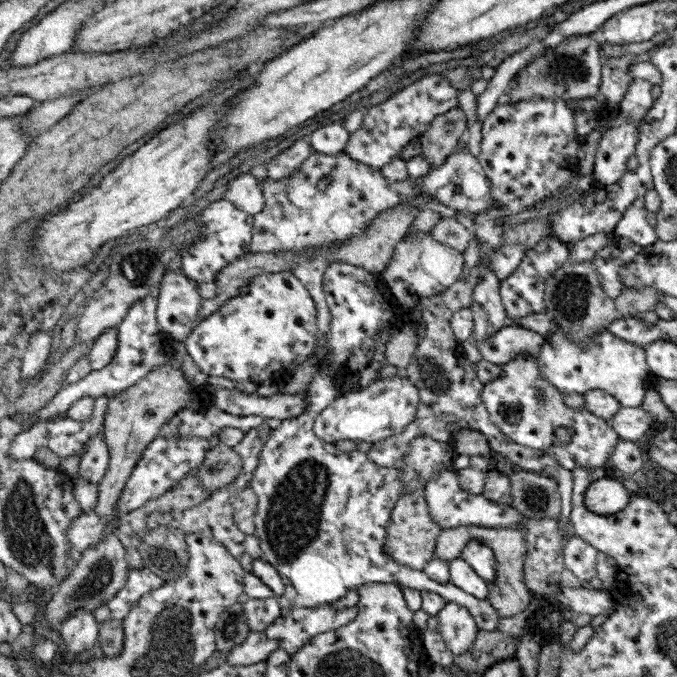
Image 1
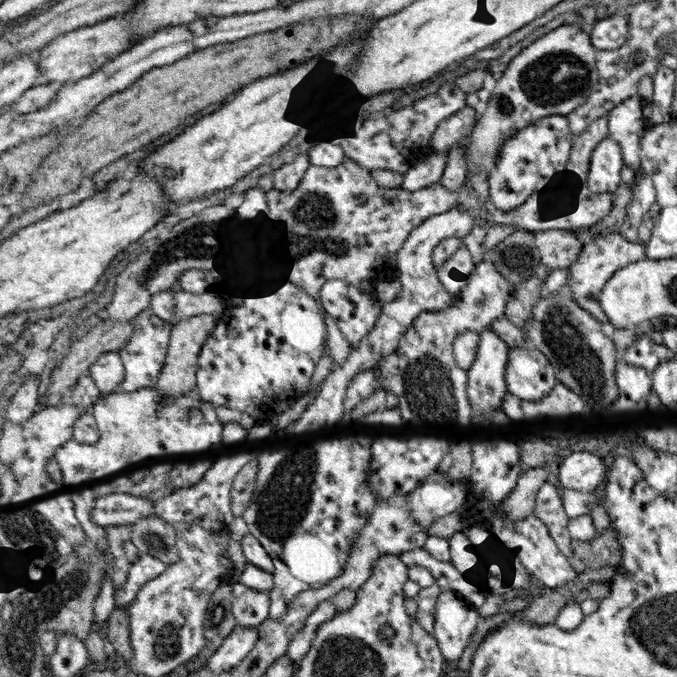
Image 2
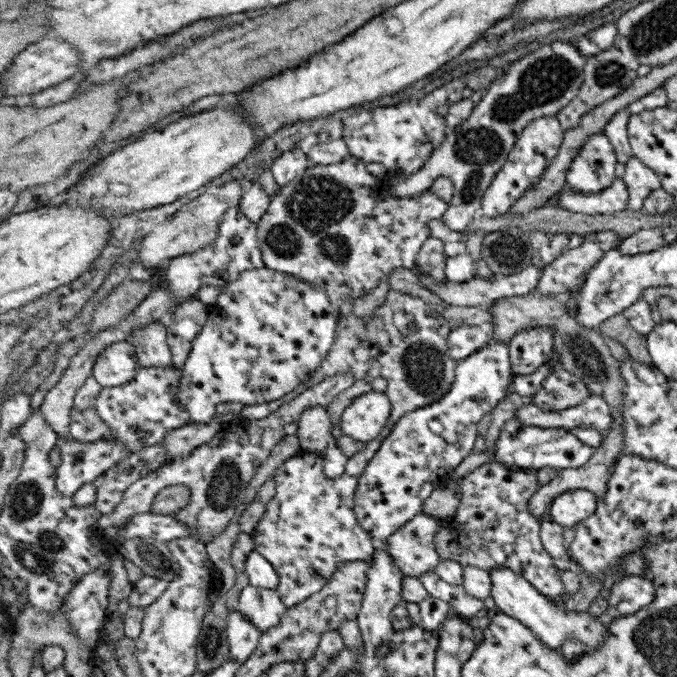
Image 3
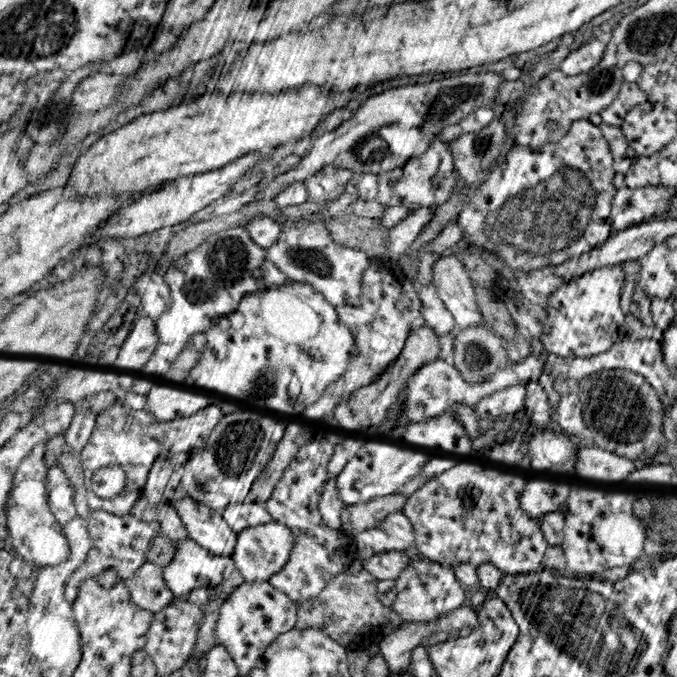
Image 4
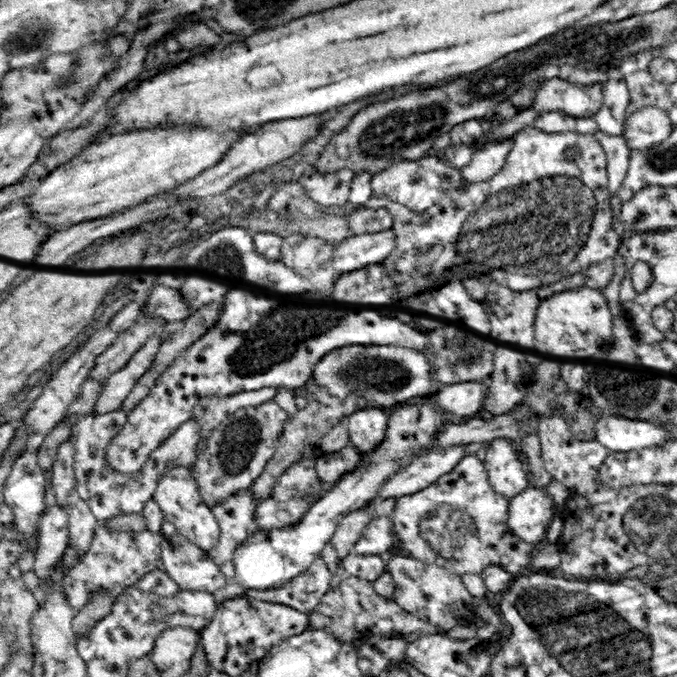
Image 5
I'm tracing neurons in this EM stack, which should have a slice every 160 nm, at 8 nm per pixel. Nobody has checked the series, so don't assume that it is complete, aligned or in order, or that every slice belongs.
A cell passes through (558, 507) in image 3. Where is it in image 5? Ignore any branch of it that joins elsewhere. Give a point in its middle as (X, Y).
(531, 512)

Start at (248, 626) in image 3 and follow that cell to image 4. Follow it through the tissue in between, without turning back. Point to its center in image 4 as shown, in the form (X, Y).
(221, 669)

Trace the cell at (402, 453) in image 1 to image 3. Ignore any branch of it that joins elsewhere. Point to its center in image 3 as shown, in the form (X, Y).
(405, 342)

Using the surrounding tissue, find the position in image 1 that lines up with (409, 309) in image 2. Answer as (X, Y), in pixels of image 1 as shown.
(407, 298)

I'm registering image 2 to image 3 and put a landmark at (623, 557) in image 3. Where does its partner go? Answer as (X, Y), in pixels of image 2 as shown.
(620, 536)

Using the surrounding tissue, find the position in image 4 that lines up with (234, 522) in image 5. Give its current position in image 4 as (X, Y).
(236, 515)

